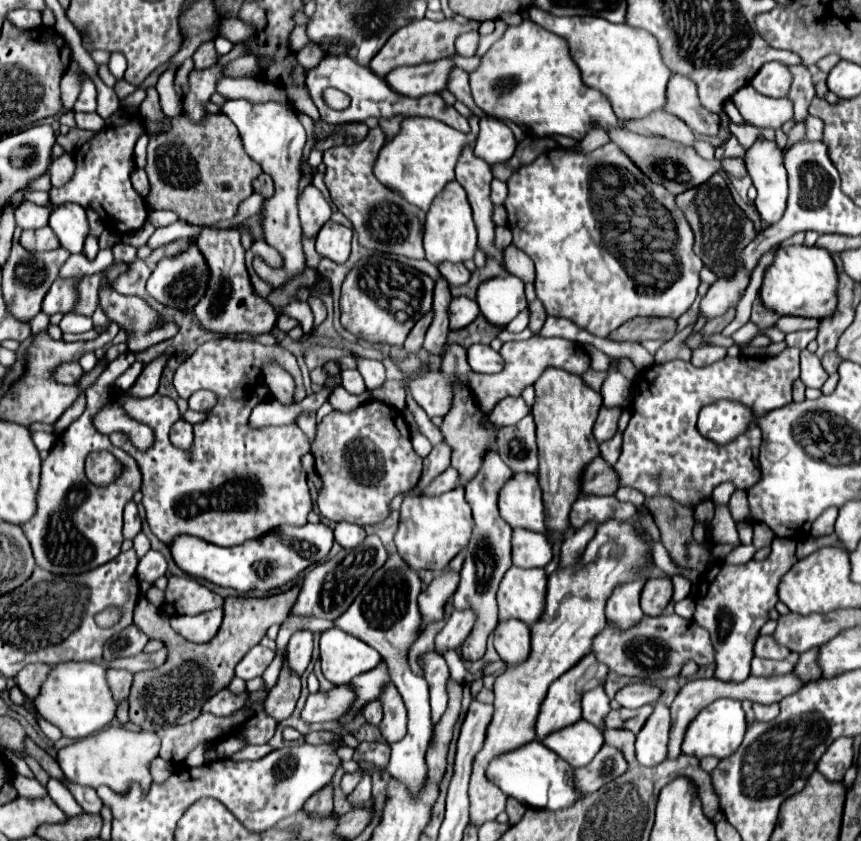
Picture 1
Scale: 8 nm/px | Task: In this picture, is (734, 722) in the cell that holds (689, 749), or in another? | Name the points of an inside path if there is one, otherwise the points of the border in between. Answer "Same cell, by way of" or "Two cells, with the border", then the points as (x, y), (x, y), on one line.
Same cell, by way of (732, 720)

